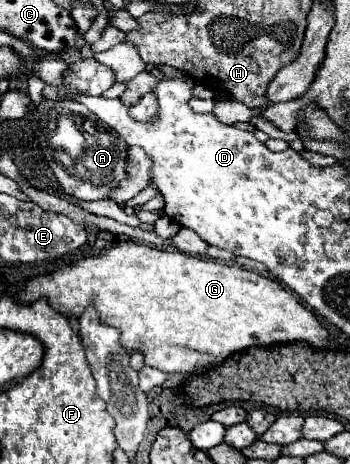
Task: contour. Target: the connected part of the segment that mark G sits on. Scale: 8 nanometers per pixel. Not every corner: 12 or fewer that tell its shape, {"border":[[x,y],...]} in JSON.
{"border":[[122,242],[16,290],[88,304],[126,352],[196,374],[250,346],[328,348],[236,264]]}

